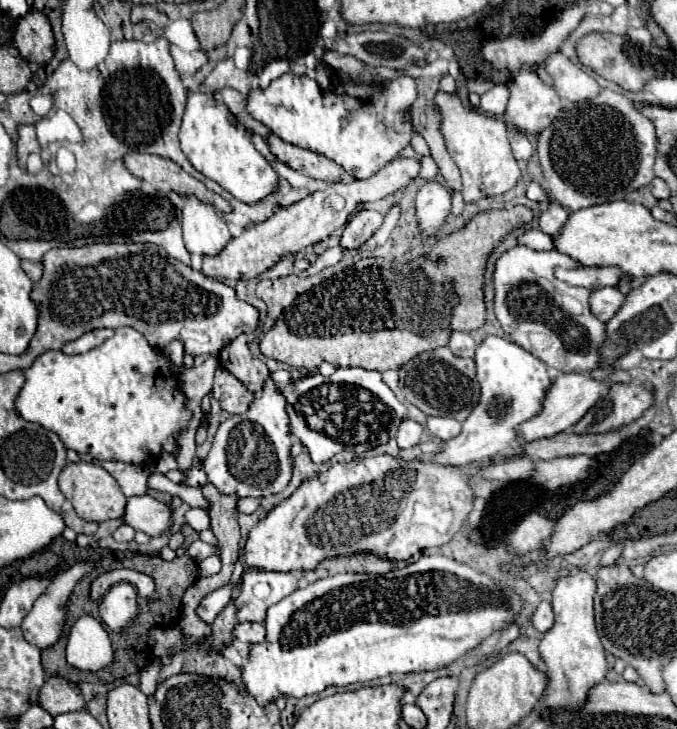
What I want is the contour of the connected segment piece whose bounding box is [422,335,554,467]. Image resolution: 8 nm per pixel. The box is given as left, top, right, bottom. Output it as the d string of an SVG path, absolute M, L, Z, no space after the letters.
M490 335L476 349L476 367L478 367L478 383L482 389L480 403L474 407L470 417L464 421L462 433L456 439L446 441L444 451L438 455L424 455L426 461L436 461L440 465L468 465L472 461L486 461L500 451L508 449L514 441L518 441L518 425L534 419L542 411L542 403L548 387L552 385L552 377L546 365L524 351L514 341L504 337Z

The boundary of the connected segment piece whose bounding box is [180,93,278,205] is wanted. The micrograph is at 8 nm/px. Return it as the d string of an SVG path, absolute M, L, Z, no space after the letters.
M188 93L188 105L180 127L180 147L196 171L216 181L236 199L256 205L278 191L278 175L252 143L252 133L232 119L230 109L212 93Z

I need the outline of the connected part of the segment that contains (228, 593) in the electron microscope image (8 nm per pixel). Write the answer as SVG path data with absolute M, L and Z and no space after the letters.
M228 583L228 585L224 585L224 587L220 587L220 589L208 593L208 595L202 599L200 607L198 607L200 619L210 625L210 623L214 621L214 617L230 603L234 591L236 591L236 585L234 585L234 583Z

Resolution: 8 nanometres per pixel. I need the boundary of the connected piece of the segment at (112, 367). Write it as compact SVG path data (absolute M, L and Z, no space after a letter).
M120 327L112 339L90 349L88 353L66 355L62 351L48 351L40 355L24 373L26 383L16 399L18 413L30 423L38 423L44 429L54 431L66 449L76 453L90 453L96 461L122 461L136 465L146 465L148 455L178 455L178 435L188 427L192 419L188 397L180 391L172 361L162 351L152 349L136 329Z

